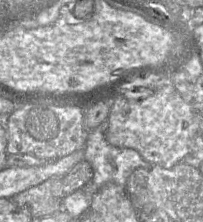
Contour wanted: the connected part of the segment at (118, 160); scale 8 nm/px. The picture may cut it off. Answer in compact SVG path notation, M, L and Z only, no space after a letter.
M107 120L99 127L90 130L84 146L85 159L93 169L92 182L97 191L107 183L115 183L125 187L129 175L136 168L151 168L153 165L146 162L141 155L131 148L120 148L112 146L106 140Z

